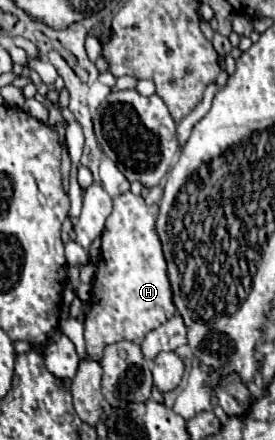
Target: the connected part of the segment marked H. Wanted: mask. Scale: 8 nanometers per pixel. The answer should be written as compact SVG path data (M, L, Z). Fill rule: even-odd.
M131 191L113 201L113 213L105 223L107 233L101 241L101 259L93 279L91 311L85 319L87 353L97 363L107 345L119 341L141 343L149 331L175 315L161 241L155 233L155 215L157 207L147 207L143 197Z

